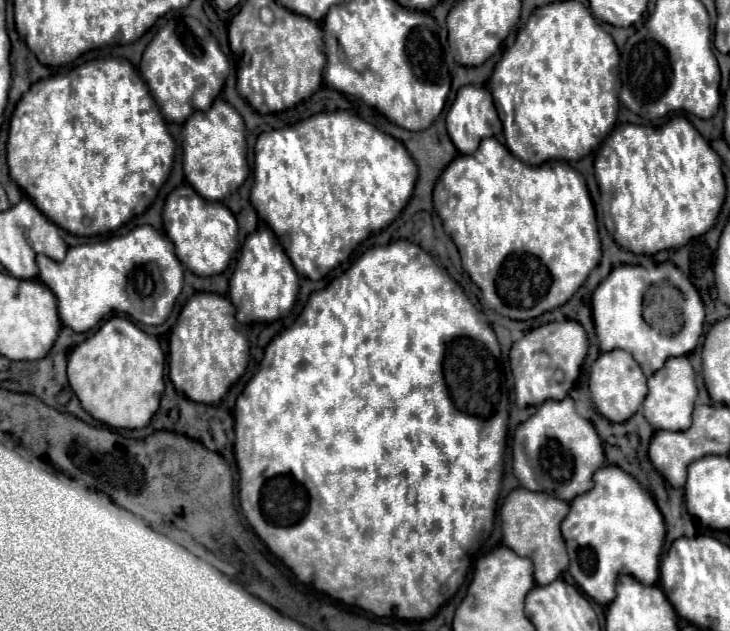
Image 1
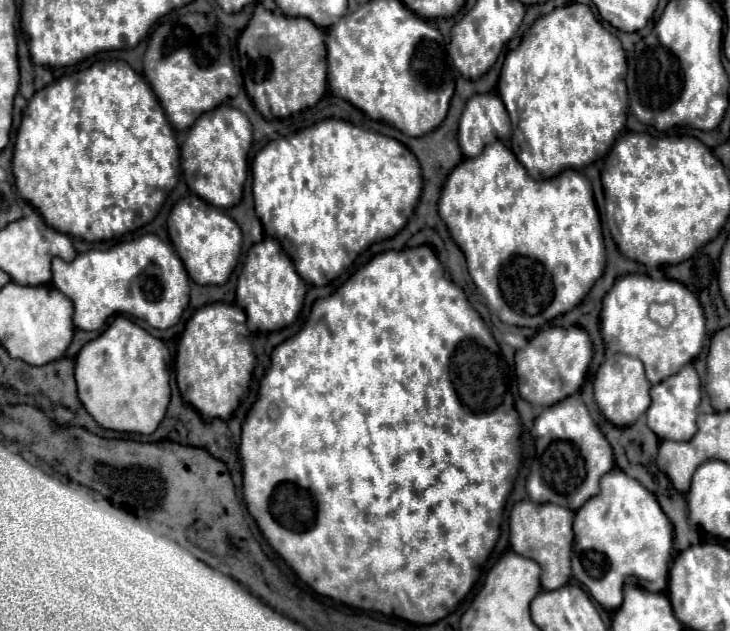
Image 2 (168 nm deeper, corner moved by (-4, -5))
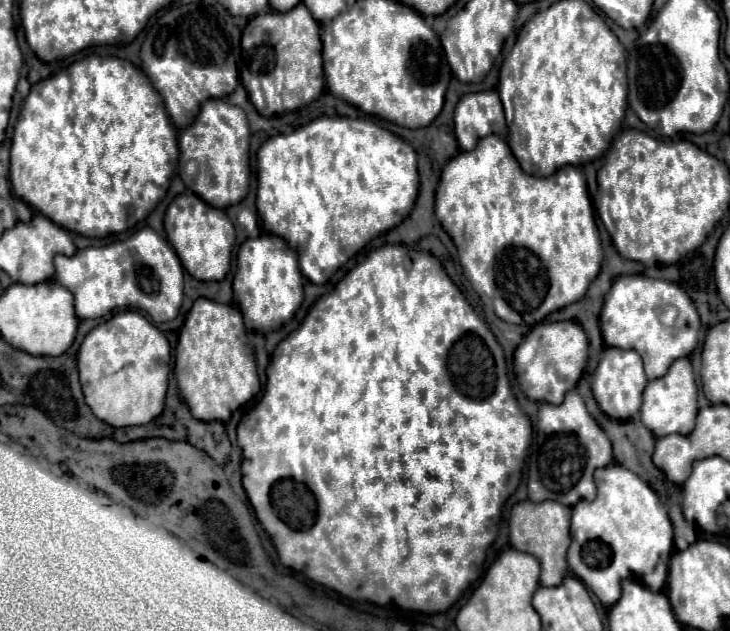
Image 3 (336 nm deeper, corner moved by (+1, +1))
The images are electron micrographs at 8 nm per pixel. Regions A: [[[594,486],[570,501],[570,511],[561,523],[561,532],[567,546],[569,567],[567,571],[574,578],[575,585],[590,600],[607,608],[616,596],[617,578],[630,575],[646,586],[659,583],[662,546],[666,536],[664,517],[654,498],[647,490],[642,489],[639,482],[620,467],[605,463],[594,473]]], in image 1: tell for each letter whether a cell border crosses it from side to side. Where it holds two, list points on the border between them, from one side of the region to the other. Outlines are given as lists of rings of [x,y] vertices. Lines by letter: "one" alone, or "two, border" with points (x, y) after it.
A: one

